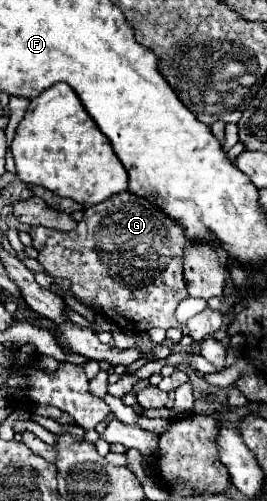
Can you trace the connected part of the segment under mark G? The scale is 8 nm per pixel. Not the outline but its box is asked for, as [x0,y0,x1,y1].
[30,191,188,331]

